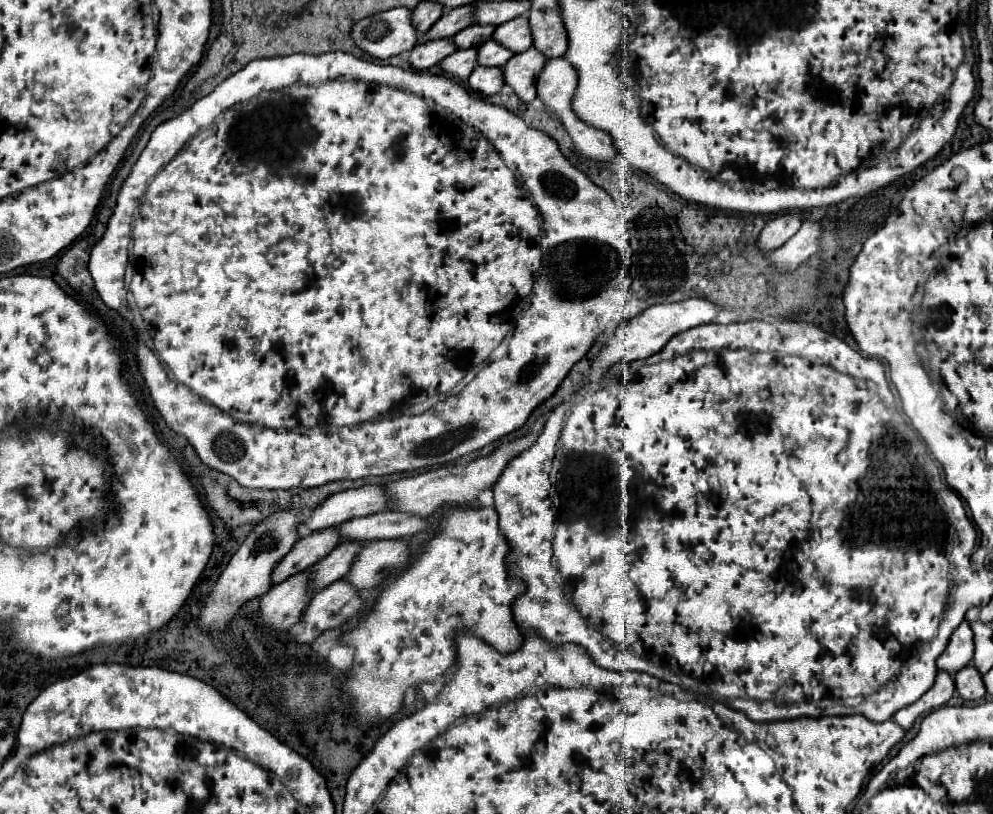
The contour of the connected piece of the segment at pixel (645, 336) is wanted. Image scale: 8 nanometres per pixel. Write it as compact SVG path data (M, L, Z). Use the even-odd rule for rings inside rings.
M690 298L686 302L650 306L642 314L638 314L636 318L628 320L624 326L618 328L618 332L606 342L606 346L592 360L592 372L602 374L602 372L610 370L612 366L616 366L618 362L634 362L634 360L650 358L652 354L660 352L674 334L680 334L684 330L702 326L702 324L710 324L720 310L722 310L720 306L714 306L712 302L706 302L702 298L700 300L698 298Z

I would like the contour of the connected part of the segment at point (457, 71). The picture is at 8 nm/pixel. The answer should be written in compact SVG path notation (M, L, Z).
M468 48L468 50L456 50L454 54L450 54L448 58L442 60L442 68L452 74L454 78L462 78L466 80L474 66L476 66L476 58L478 58L478 50L476 48Z

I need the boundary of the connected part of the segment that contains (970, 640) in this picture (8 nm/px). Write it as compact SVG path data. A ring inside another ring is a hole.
M964 620L954 630L946 650L938 658L938 670L946 670L946 672L950 672L954 676L960 668L970 664L972 654L974 654L974 634L972 634L970 622Z

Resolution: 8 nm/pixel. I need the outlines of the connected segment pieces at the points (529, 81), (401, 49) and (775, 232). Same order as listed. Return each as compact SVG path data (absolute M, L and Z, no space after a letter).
M528 48L522 54L514 54L510 62L504 66L504 80L514 88L520 100L532 102L536 94L536 80L538 74L542 72L542 66L546 64L546 58L542 52Z
M392 8L368 16L354 24L352 38L358 48L380 60L404 54L416 46L412 12L408 8Z
M792 212L768 220L760 238L758 238L760 250L770 252L770 250L780 248L788 238L792 238L800 230L800 226L802 226L802 220Z

